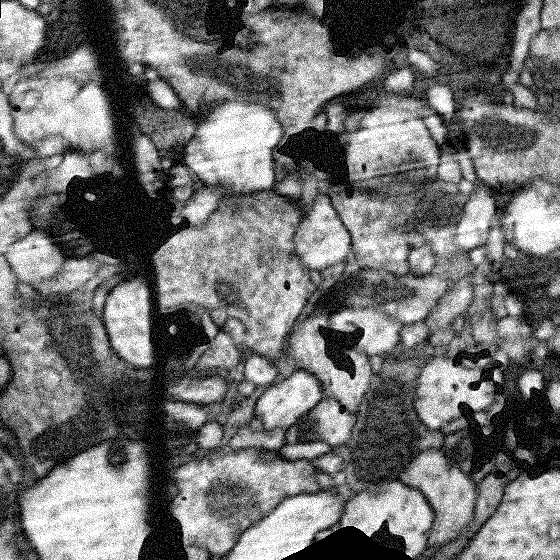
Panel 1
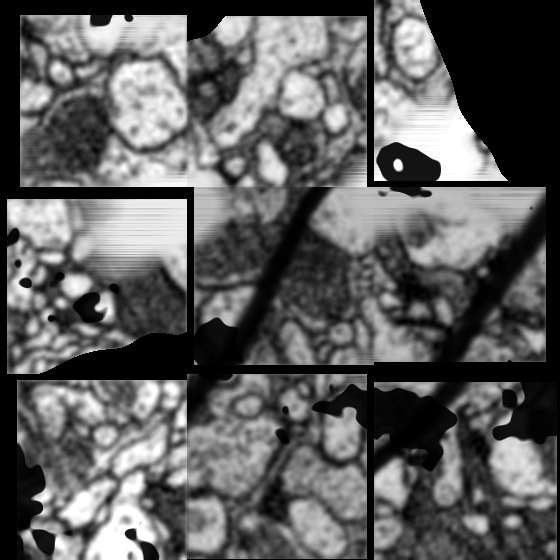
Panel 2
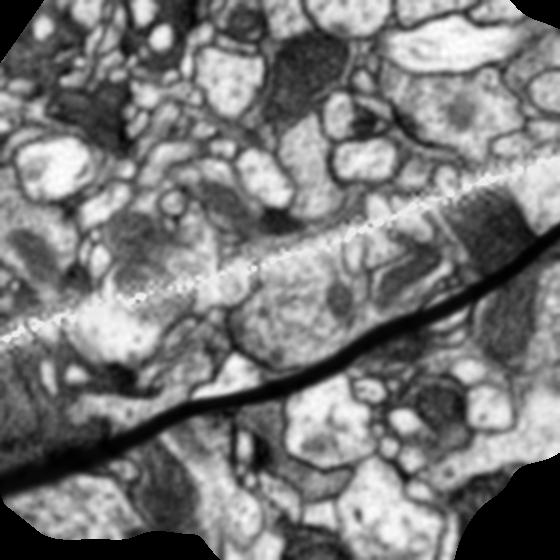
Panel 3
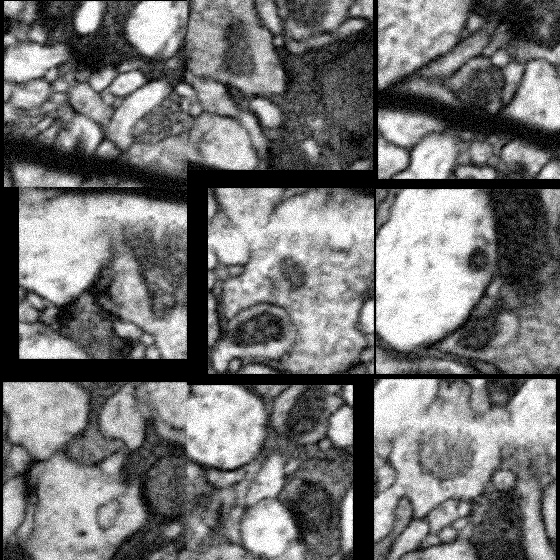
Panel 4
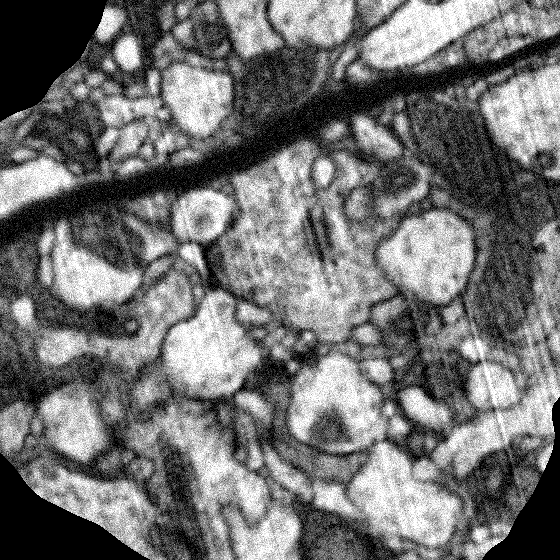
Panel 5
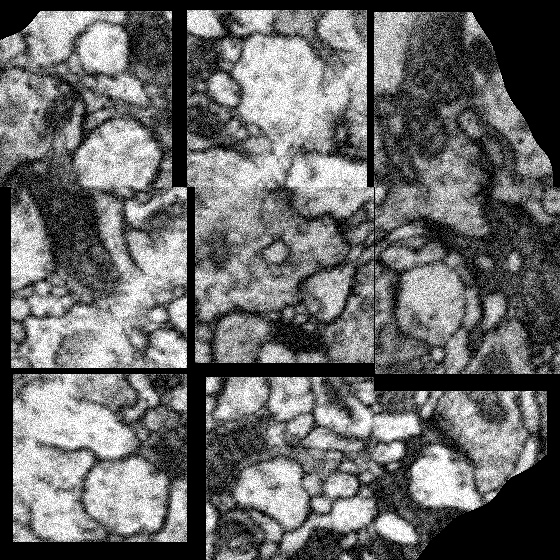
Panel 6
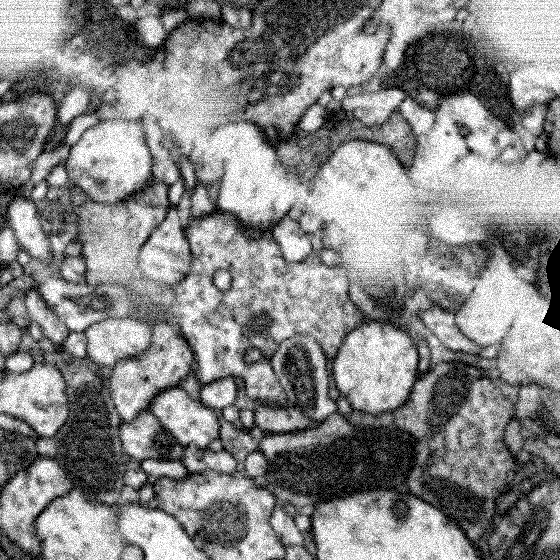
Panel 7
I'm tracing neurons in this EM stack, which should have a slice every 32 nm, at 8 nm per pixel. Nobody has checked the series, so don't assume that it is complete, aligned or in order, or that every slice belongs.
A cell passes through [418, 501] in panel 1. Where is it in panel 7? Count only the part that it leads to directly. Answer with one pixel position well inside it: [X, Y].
[79, 535]

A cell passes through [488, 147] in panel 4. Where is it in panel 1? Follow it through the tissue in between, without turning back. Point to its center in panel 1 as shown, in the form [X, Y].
[330, 464]

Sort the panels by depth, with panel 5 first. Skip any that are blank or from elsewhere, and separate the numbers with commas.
5, 2, 3, 1, 7, 6, 4

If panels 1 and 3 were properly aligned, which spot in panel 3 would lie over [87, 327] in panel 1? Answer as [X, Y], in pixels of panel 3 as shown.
[488, 319]

